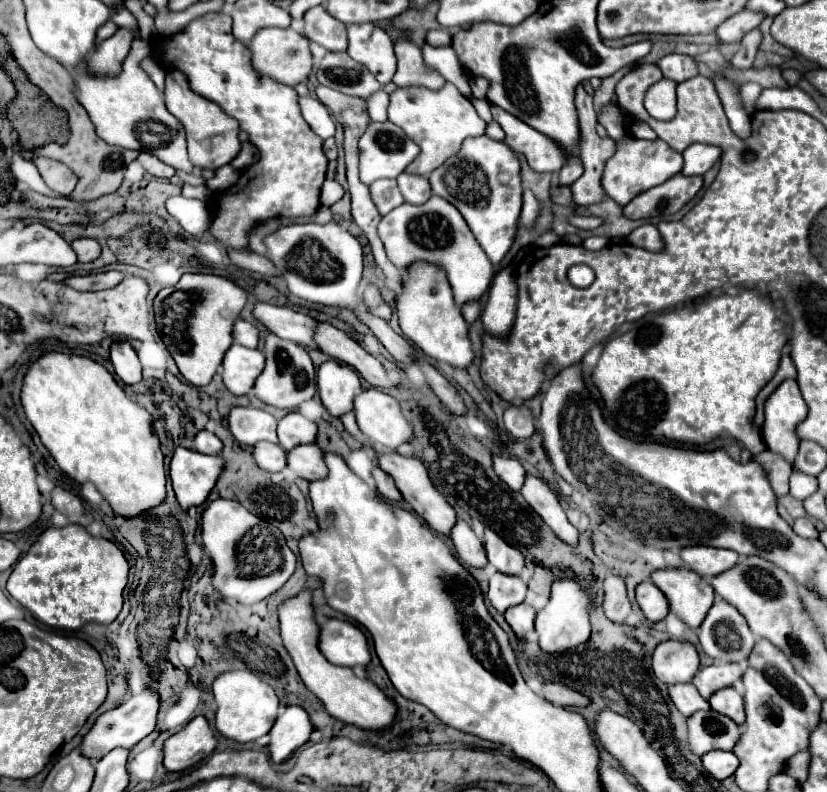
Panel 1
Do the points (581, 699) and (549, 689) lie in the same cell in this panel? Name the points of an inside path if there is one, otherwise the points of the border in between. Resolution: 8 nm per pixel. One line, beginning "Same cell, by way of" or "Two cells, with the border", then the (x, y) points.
Same cell, by way of (565, 697)

